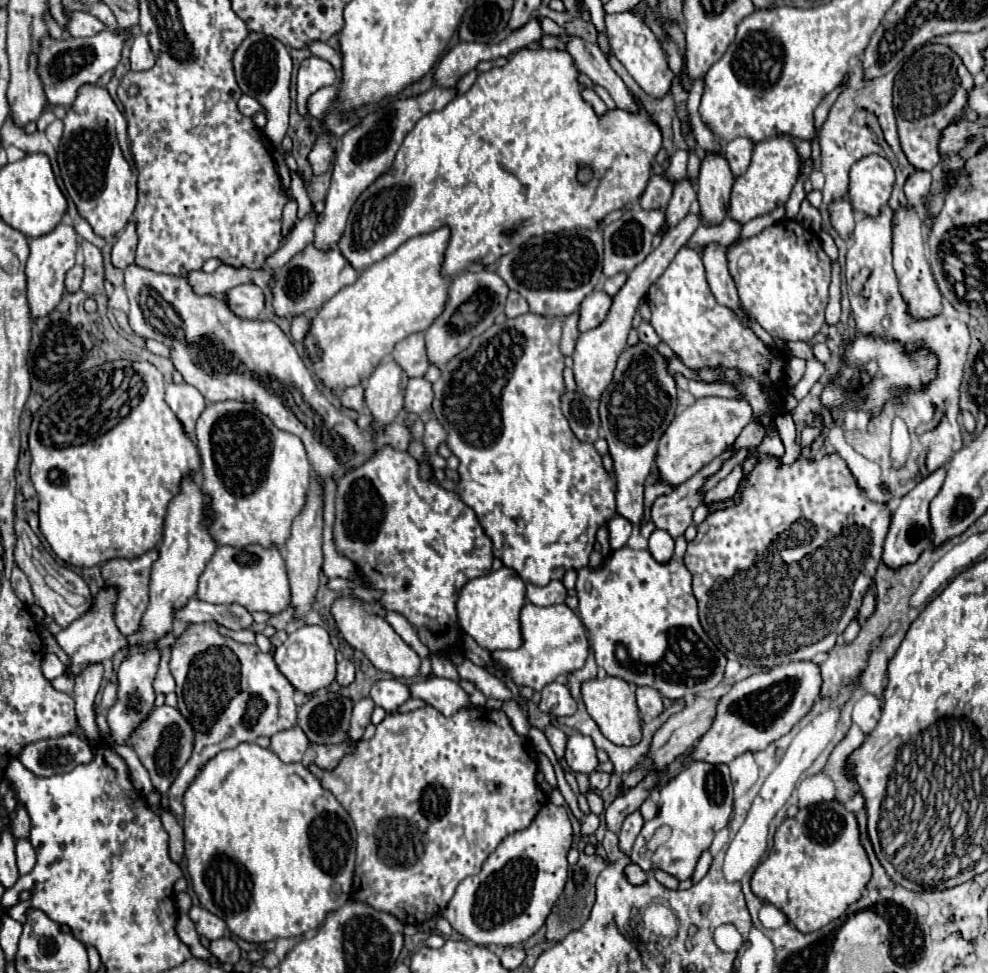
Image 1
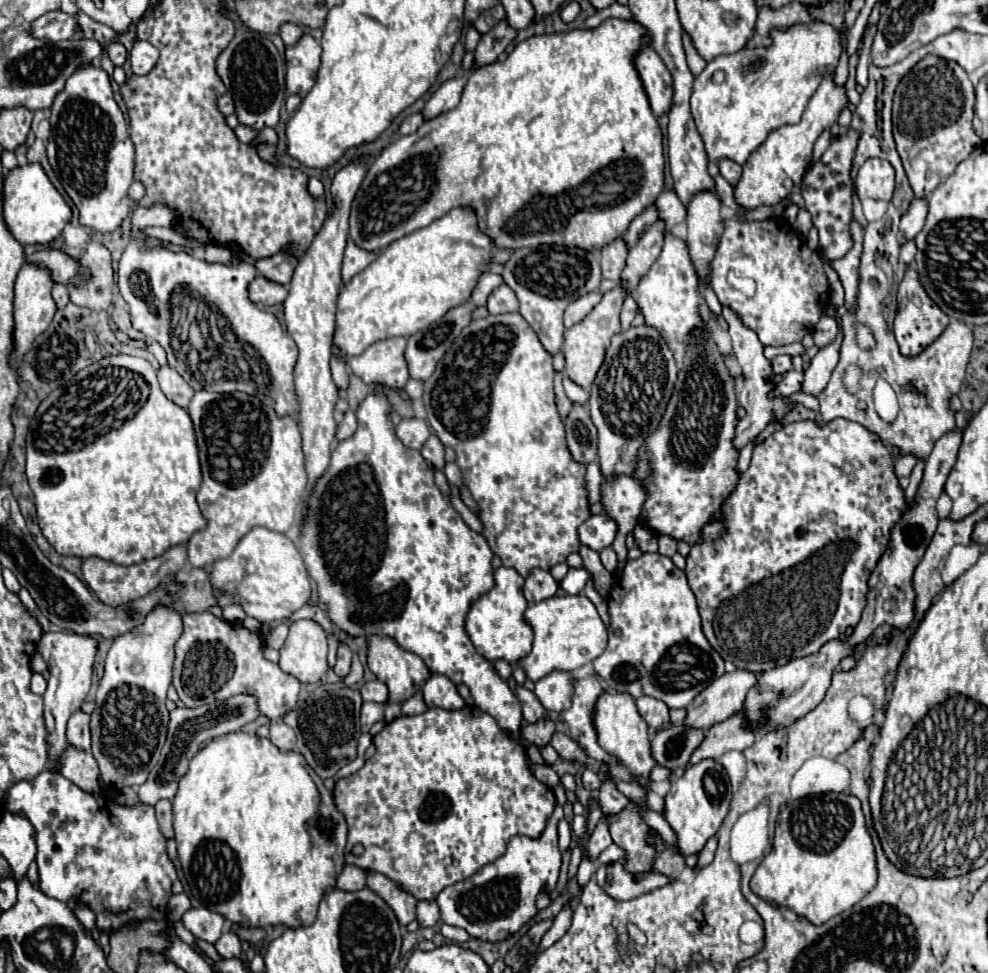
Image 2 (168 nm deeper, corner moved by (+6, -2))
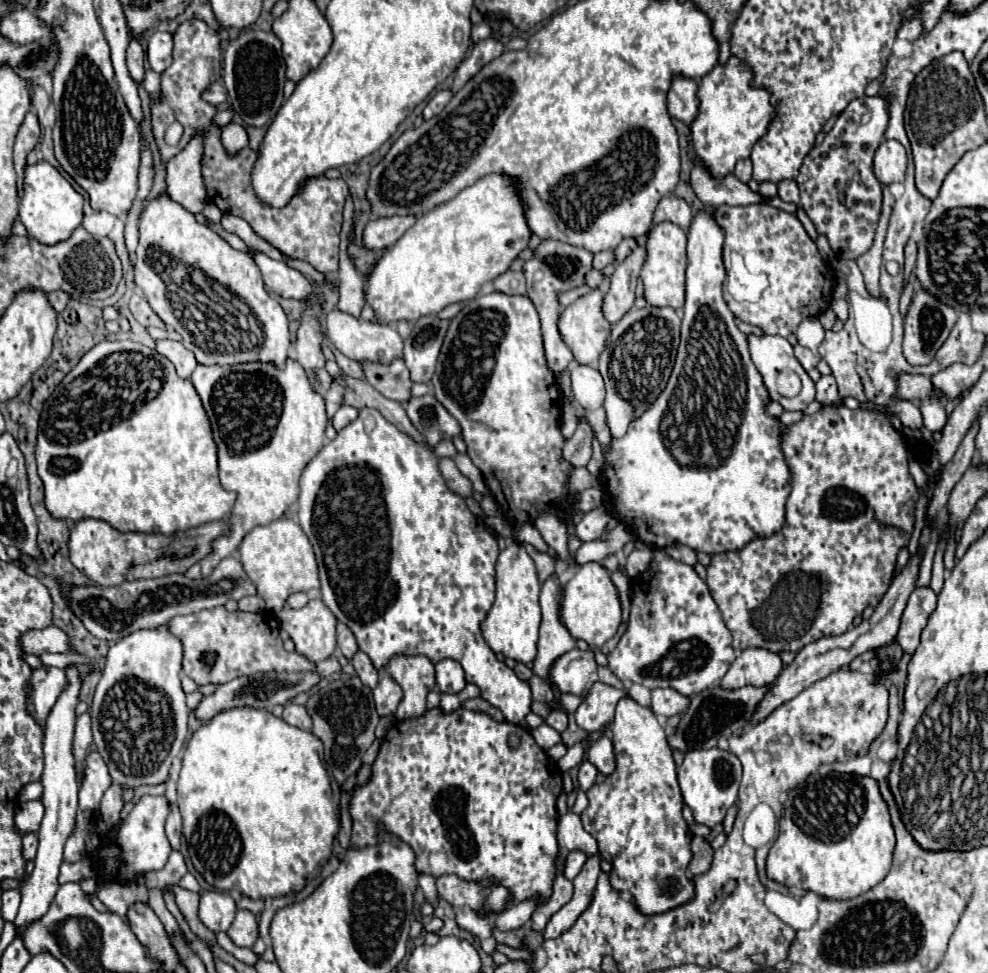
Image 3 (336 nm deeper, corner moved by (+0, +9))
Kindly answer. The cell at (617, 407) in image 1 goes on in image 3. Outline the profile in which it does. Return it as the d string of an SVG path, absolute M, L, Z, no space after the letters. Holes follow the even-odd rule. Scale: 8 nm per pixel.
M646 306L642 310L630 310L620 322L612 326L610 342L600 354L598 372L606 384L604 410L608 416L608 428L612 438L622 438L636 418L640 418L648 406L662 394L672 374L676 352L680 344L680 318L672 308Z

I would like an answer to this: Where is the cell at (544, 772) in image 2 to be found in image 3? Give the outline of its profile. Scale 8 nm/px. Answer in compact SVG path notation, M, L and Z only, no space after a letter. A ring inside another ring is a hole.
M628 696L620 698L620 702L616 704L614 722L610 724L610 736L616 752L616 772L610 774L602 784L592 786L586 792L590 804L582 812L582 824L584 830L596 838L602 858L614 866L610 874L612 888L618 892L630 890L640 912L660 914L688 902L694 890L692 880L686 878L686 866L692 858L692 852L688 824L682 818L684 802L676 780L674 756L656 714Z

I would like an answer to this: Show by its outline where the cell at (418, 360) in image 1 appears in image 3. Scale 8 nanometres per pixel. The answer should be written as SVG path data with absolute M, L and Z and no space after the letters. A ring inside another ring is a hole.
M332 310L326 314L326 328L330 342L350 360L356 362L376 362L376 364L390 364L392 360L402 358L402 336L394 326L380 326L372 322L360 322L352 318L350 314L344 314L340 310Z

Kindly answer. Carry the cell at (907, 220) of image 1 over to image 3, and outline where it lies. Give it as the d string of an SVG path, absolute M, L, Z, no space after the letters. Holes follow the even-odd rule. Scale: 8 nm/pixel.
M918 288L912 296L912 304L910 304L910 308L906 312L906 318L904 318L904 356L906 356L906 360L912 366L932 362L936 350L944 344L944 340L948 338L956 320L958 320L958 314L952 306L940 302L928 290Z

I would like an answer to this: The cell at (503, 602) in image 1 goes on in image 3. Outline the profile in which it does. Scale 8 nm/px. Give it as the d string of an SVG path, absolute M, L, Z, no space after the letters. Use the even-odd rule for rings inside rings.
M508 542L508 548L500 552L496 564L496 600L480 624L486 644L496 652L516 662L532 662L536 656L538 628L540 628L540 584L532 558L518 542Z

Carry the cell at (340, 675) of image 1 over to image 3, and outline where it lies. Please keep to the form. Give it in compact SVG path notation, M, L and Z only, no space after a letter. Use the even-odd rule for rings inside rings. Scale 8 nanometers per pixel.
M338 622L338 626L336 626L336 636L338 636L338 648L340 648L340 652L342 652L348 660L352 660L352 656L358 652L358 644L356 644L354 634L350 632L350 628L348 628L346 624L340 624L340 622Z

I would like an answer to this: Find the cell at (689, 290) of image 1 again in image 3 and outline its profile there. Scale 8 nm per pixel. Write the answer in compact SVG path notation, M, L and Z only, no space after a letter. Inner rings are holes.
M662 222L652 226L650 238L646 242L646 252L648 258L642 266L640 278L644 284L644 298L650 306L668 306L674 310L684 308L684 292L686 292L686 232L672 224L672 222Z

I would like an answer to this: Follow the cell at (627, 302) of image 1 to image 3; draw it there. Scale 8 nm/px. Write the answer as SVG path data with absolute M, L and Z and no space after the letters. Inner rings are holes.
M596 288L590 294L578 298L572 306L566 306L562 316L560 316L560 322L558 322L560 334L562 334L564 342L566 342L566 346L572 350L574 360L578 364L592 364L592 362L596 362L598 356L602 354L604 346L606 346L606 340L608 340L612 324L606 320L602 306L604 306L604 290Z

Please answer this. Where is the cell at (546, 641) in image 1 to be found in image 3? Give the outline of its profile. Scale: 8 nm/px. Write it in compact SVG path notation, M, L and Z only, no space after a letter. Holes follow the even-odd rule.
M592 562L580 566L576 574L562 586L560 620L574 640L584 640L594 648L602 648L616 634L618 624L622 622L620 600L614 584L610 582L610 572L602 568L602 564Z

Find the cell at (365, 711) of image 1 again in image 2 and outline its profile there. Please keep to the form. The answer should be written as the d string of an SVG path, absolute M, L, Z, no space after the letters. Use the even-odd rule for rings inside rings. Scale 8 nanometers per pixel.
M364 703L362 705L362 731L364 733L368 733L374 723L384 719L384 707L386 705L378 705L378 703Z

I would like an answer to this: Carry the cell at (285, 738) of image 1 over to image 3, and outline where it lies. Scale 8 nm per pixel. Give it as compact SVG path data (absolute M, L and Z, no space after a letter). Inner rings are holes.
M288 702L288 704L284 706L282 720L288 722L290 726L300 728L300 730L310 730L310 728L312 728L312 720L308 718L304 706L298 706L298 704L292 704L292 702Z

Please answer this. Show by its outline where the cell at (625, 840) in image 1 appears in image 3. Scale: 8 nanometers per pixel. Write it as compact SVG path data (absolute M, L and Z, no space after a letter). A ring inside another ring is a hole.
M604 734L600 736L590 748L588 748L588 760L602 772L604 776L610 776L616 770L616 756L612 740Z

